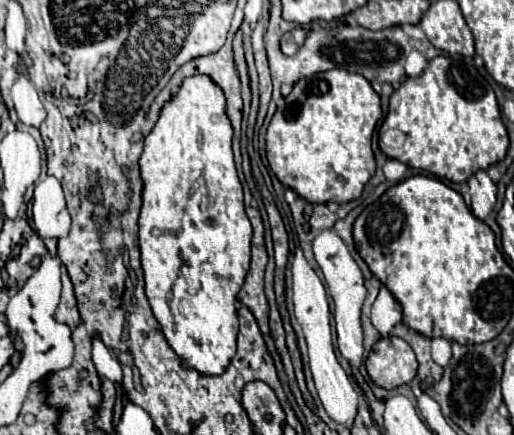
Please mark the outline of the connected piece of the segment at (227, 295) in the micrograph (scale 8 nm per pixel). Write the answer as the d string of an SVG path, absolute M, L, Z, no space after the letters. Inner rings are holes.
M193 74L189 78L185 78L177 90L175 96L171 96L161 112L159 112L159 120L155 122L153 130L145 136L145 146L143 146L143 154L139 158L139 168L141 168L141 180L143 180L143 206L141 206L141 216L139 216L139 246L141 246L141 266L145 272L145 294L147 300L153 308L153 314L157 318L157 322L163 328L163 334L169 342L169 346L183 358L183 366L187 368L195 368L201 374L221 374L231 358L235 356L235 338L237 338L237 330L239 330L239 322L237 322L237 310L235 310L235 300L237 294L245 282L247 270L249 270L249 260L251 260L251 222L245 214L245 206L243 206L243 188L235 170L235 162L233 162L233 152L231 152L231 140L233 140L233 128L225 110L225 92L207 76L207 74Z

